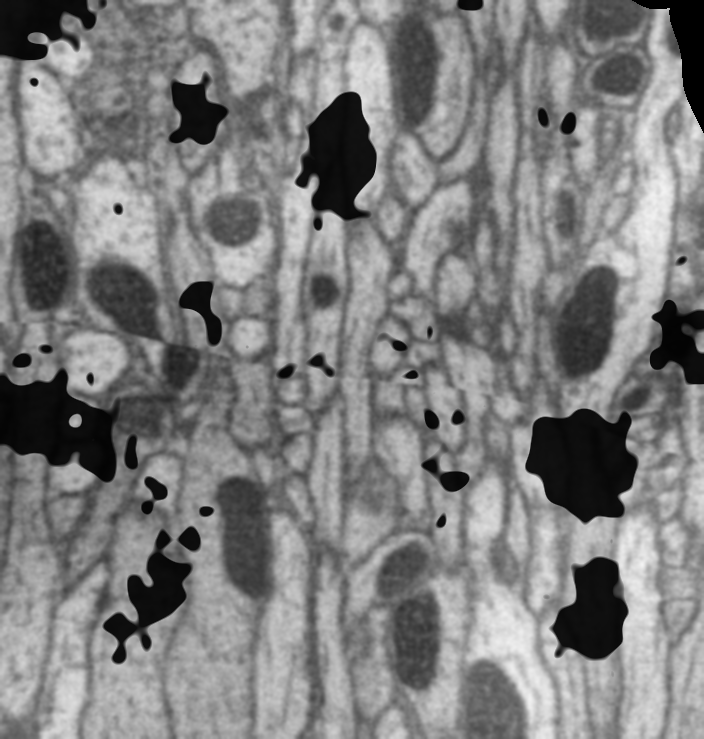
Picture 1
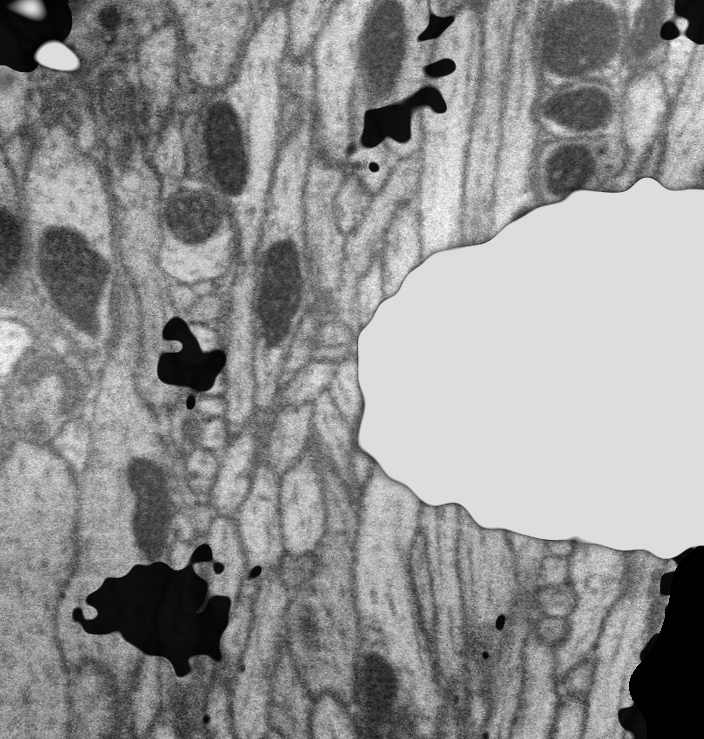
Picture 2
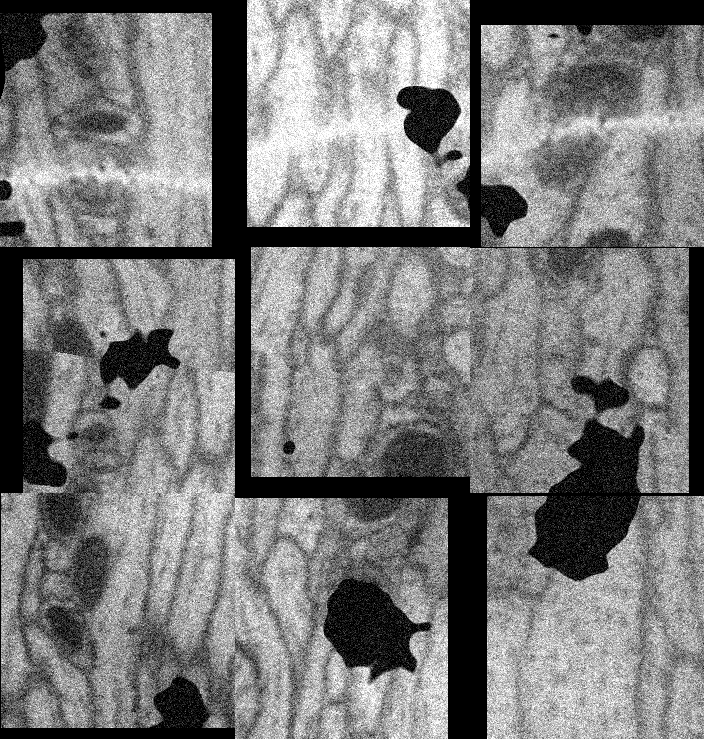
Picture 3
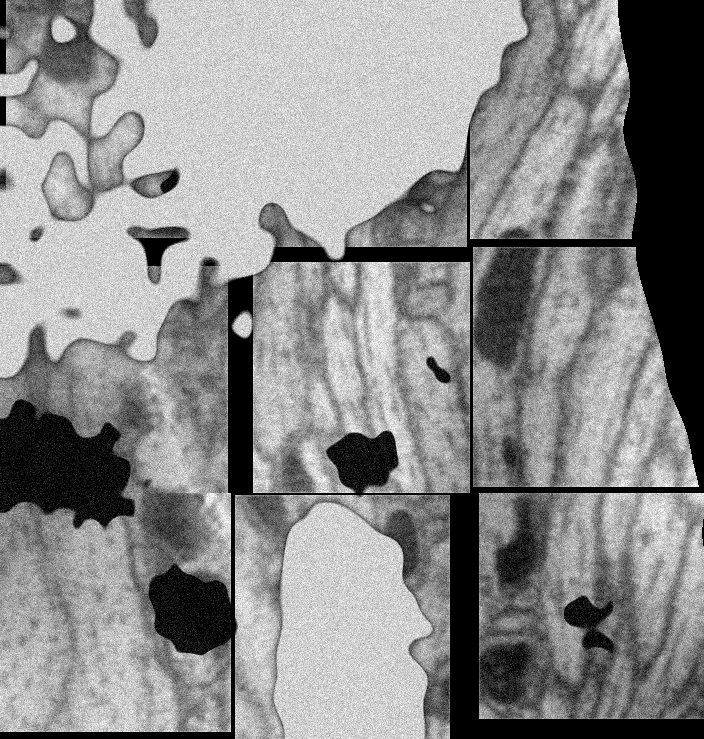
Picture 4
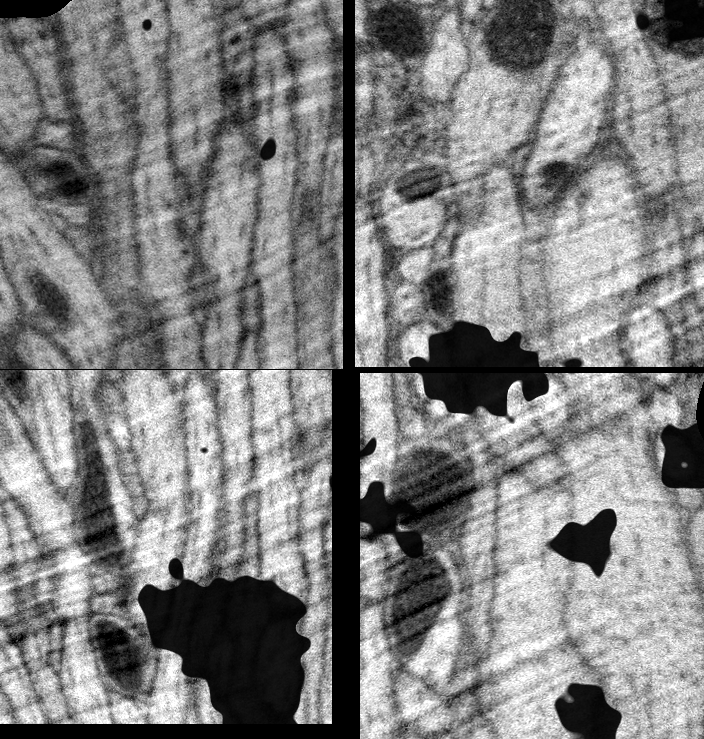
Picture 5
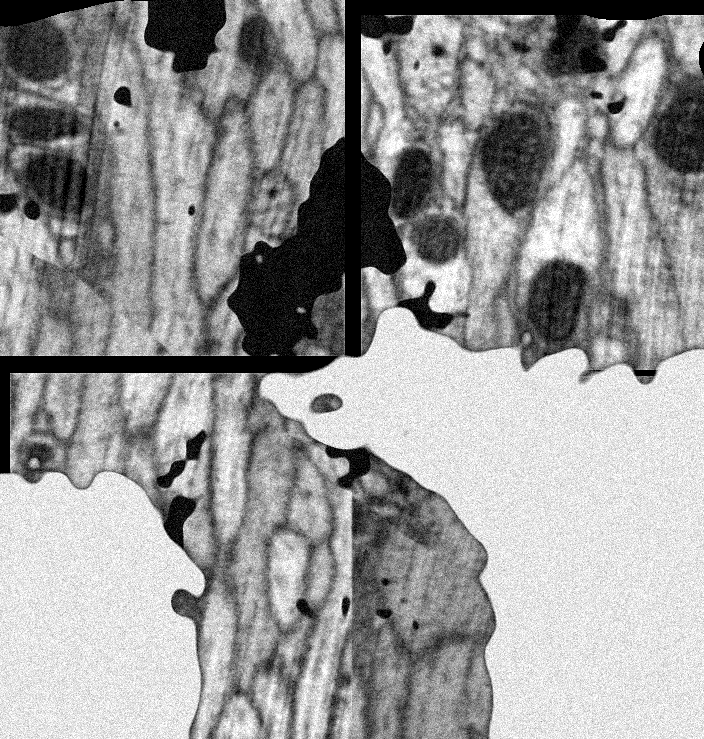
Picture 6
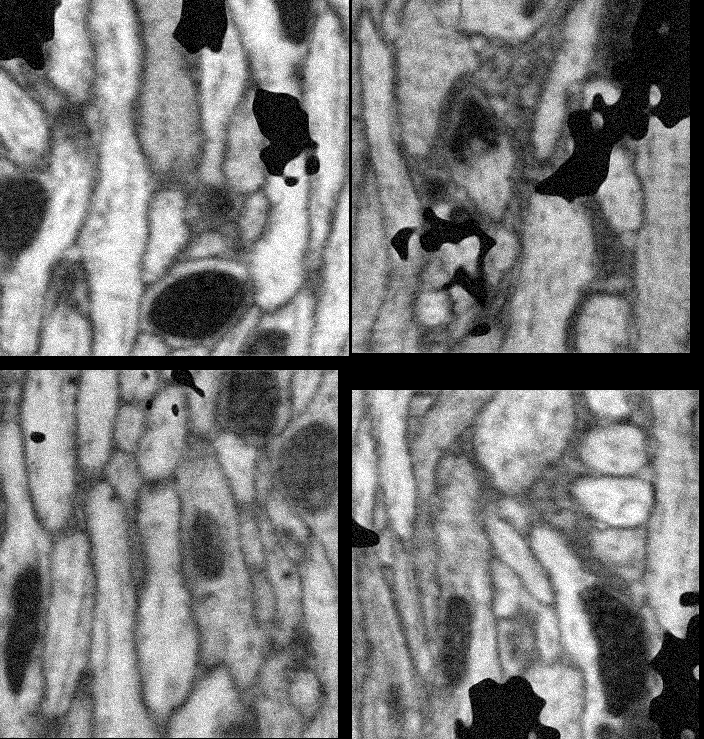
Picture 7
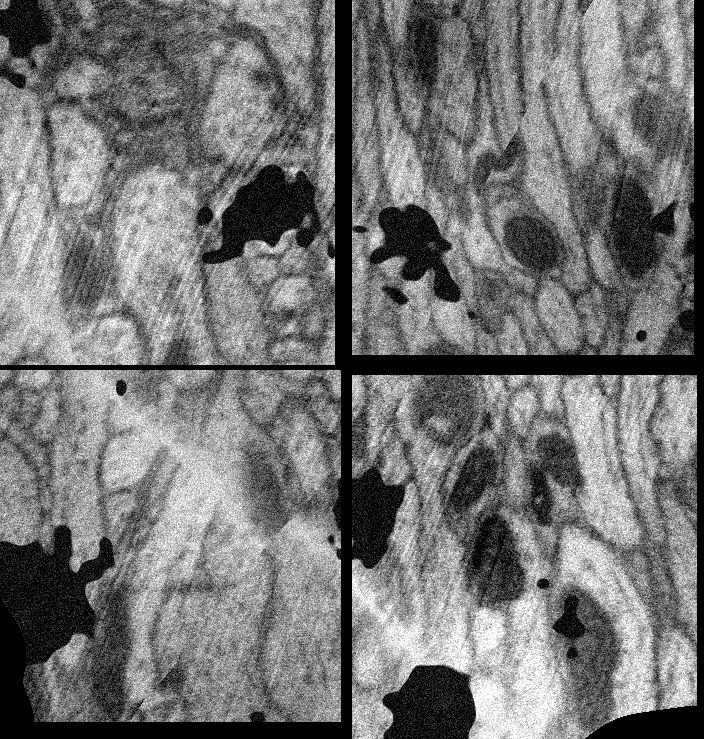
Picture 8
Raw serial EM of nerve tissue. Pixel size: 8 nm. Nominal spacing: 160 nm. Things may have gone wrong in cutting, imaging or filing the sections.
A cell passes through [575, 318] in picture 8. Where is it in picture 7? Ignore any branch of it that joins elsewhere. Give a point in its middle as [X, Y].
[166, 427]

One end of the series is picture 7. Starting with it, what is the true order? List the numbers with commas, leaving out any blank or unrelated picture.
7, 8, 1, 2, 6, 3, 5, 4

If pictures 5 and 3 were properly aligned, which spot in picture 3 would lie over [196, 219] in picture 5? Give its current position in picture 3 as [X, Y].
[262, 207]

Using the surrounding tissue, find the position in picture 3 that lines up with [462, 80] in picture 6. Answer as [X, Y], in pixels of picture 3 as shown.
[527, 55]

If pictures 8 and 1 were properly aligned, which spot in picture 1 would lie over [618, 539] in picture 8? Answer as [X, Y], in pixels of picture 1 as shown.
[551, 646]

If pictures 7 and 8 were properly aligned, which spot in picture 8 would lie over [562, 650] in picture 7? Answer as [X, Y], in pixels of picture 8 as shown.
[186, 618]

